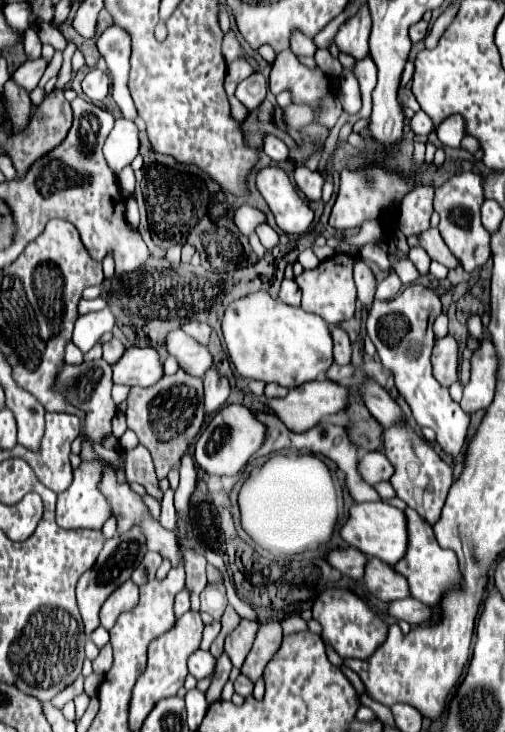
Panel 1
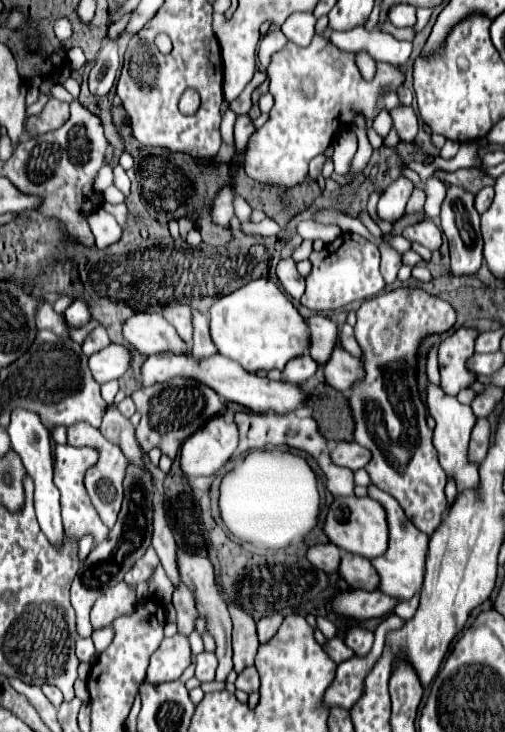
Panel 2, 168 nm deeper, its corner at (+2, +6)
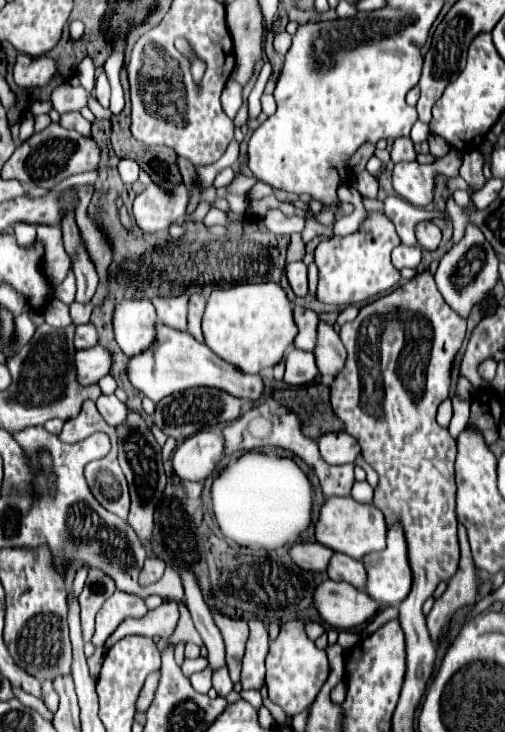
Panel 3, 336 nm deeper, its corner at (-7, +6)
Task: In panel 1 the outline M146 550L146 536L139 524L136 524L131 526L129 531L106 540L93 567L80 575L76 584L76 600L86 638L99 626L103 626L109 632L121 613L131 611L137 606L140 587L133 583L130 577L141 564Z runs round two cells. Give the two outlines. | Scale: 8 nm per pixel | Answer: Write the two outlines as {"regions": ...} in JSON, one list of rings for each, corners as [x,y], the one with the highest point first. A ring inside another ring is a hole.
{"regions":[[[[136,524],[131,526],[129,531],[116,534],[112,539],[106,540],[93,567],[80,575],[76,584],[76,600],[86,638],[89,638],[90,634],[100,626],[100,610],[107,597],[125,581],[130,580],[131,574],[139,567],[143,556],[146,555],[146,550],[146,536],[139,524]]],[[[131,580],[125,581],[123,585],[107,597],[100,610],[100,626],[109,632],[119,615],[131,611],[137,606],[140,599],[140,587]]]]}

